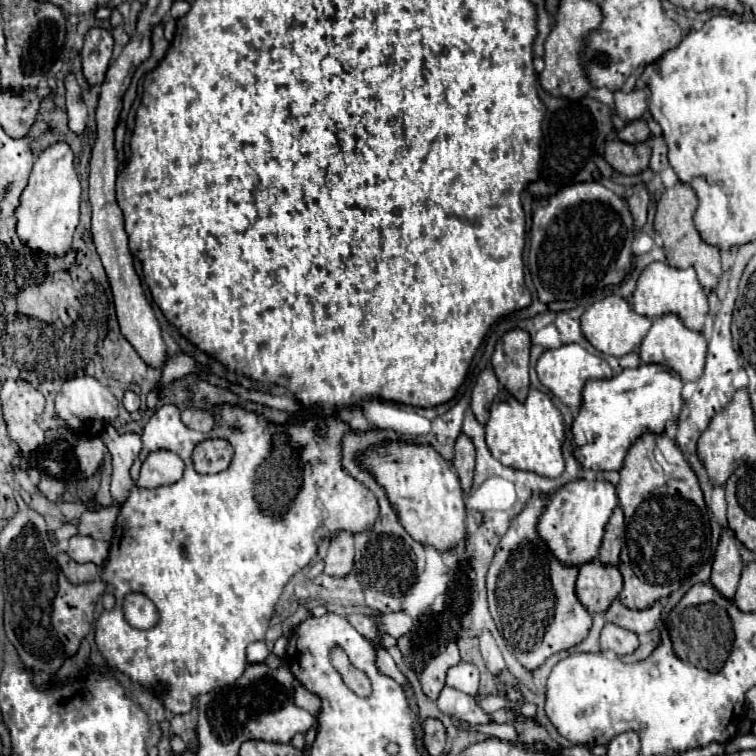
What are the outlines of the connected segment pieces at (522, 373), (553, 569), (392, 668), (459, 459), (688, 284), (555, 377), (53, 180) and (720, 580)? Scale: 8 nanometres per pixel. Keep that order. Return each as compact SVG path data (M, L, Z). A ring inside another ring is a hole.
M511 330L499 340L491 358L499 384L519 402L525 402L529 392L529 346L525 330Z
M533 496L527 502L525 510L511 522L507 534L501 538L501 542L495 550L493 564L487 572L489 612L495 620L499 632L507 640L507 646L513 650L515 658L523 664L523 668L529 672L539 668L549 656L553 656L561 650L569 650L569 648L577 646L579 642L583 642L587 638L591 622L593 622L587 608L575 596L575 580L577 580L579 570L575 566L569 568L569 566L563 566L561 562L557 562L535 532L537 518L541 516L543 508L545 508L543 496Z
M381 646L377 648L377 668L381 668L381 672L385 672L387 676L391 676L399 684L407 684L407 676L397 668L393 656L385 648L381 648Z
M461 434L457 438L457 444L455 444L455 460L453 460L453 466L455 466L455 472L459 476L459 482L461 482L461 488L465 492L465 496L469 494L471 486L473 486L473 468L475 468L475 448L471 444L471 440Z
M653 262L641 272L637 280L637 286L633 292L633 310L649 318L657 318L663 314L677 314L683 318L687 328L703 330L709 306L707 306L707 294L701 288L693 268L679 270L669 266L667 262Z
M563 344L561 348L543 352L543 356L537 362L537 374L539 374L541 384L545 388L549 388L549 392L553 396L557 396L563 404L567 404L573 412L577 412L579 406L581 406L581 390L583 390L583 386L585 386L587 380L611 378L613 376L611 366L603 358L587 352L579 344Z
M65 142L49 146L33 164L29 184L15 208L17 236L21 244L47 256L65 256L71 250L75 226L79 224L81 184L73 168L73 152Z
M723 530L721 542L715 552L713 572L711 572L709 582L723 598L733 600L741 570L743 570L743 562L739 556L739 542L731 530Z

